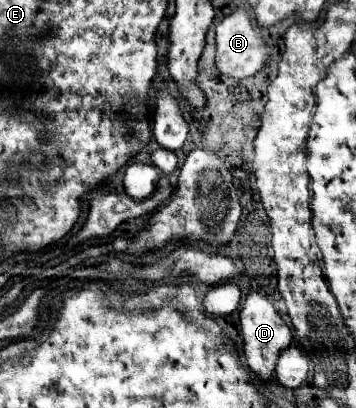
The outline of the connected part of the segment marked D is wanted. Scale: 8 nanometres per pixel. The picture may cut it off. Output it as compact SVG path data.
M250 292L240 310L240 326L242 326L242 338L244 338L244 354L246 354L250 370L260 380L270 382L274 378L274 370L276 370L280 352L292 344L292 332L288 324L280 318L276 308L262 294Z

